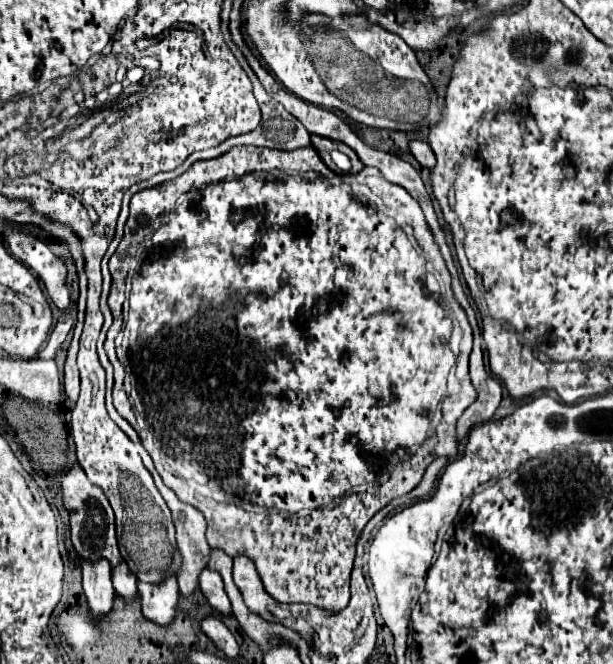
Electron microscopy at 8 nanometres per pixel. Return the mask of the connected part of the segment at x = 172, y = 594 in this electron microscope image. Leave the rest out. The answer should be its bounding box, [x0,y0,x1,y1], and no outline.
[139,576,179,626]

